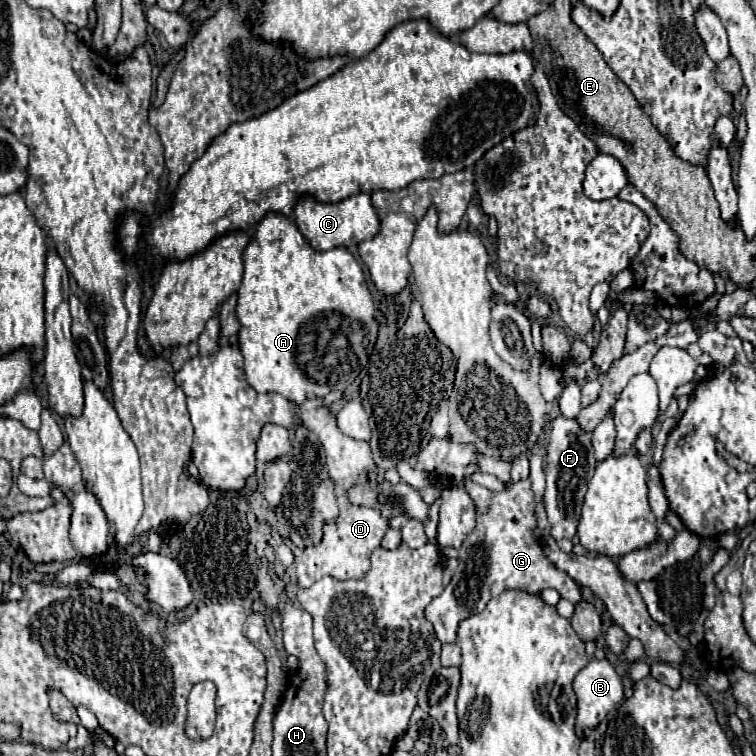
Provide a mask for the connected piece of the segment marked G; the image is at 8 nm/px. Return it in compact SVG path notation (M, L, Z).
M465 480L463 486L475 500L477 526L459 550L459 568L451 582L445 586L441 596L433 598L425 608L425 616L433 624L437 638L441 642L457 642L459 624L465 618L481 612L491 598L499 596L507 588L519 588L521 592L529 594L539 594L545 588L555 588L561 598L577 604L581 600L579 584L547 560L539 540L533 536L535 506L531 482L513 482L513 486L505 492L491 492L479 484L473 484L471 480Z

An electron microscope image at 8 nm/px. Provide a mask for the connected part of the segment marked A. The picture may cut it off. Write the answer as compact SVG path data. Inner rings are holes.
M269 212L255 228L247 248L243 250L243 262L245 262L245 272L243 272L243 282L241 288L237 292L237 320L241 324L239 328L239 350L245 358L245 376L249 386L253 386L257 392L279 392L283 394L287 400L291 400L293 404L303 404L309 398L321 398L325 394L329 394L331 390L345 390L357 376L359 372L367 366L369 356L373 352L373 344L377 338L377 322L373 318L375 314L375 306L373 306L373 296L367 288L365 276L361 266L357 264L355 256L347 250L347 248L331 248L325 252L317 252L309 246L309 242L303 238L303 234L299 232L299 228L295 226L293 220L289 220L283 214L277 212Z

